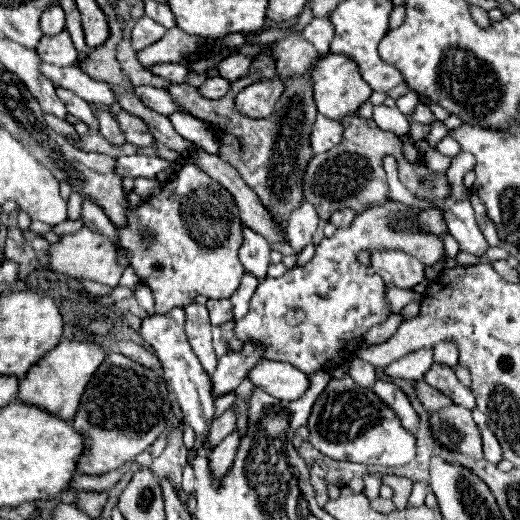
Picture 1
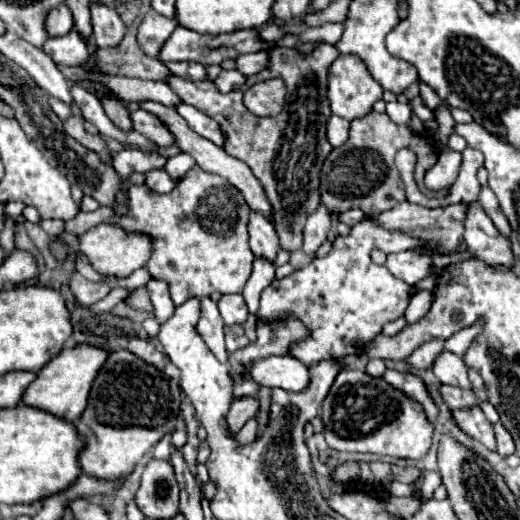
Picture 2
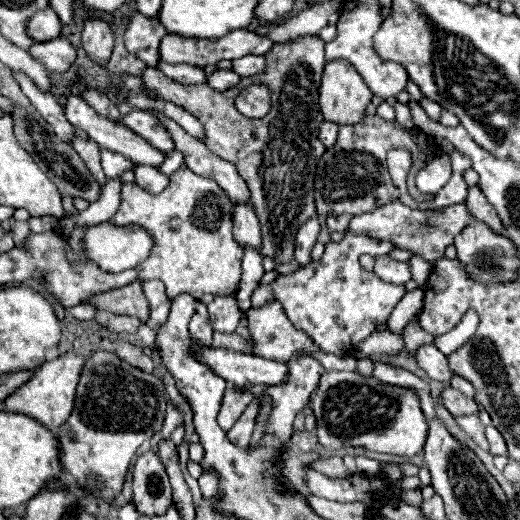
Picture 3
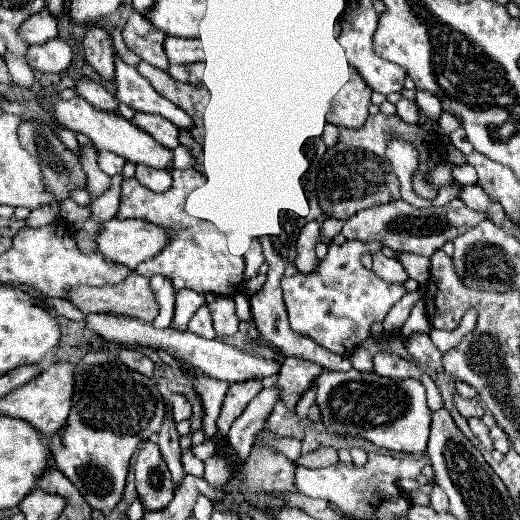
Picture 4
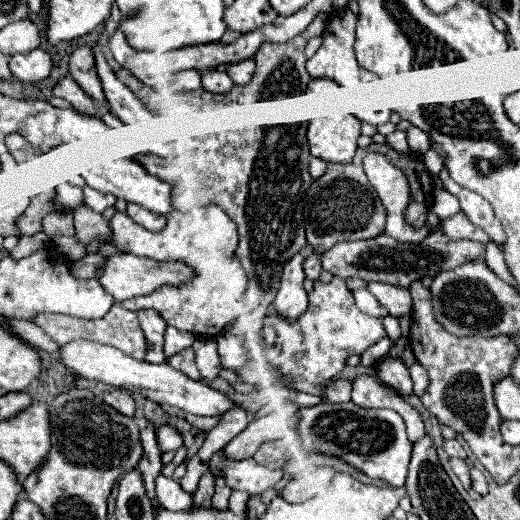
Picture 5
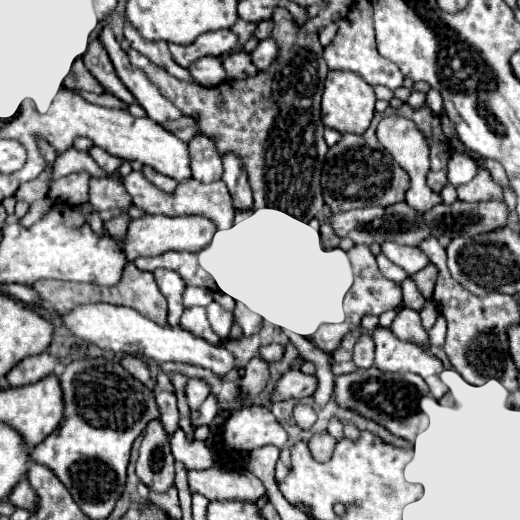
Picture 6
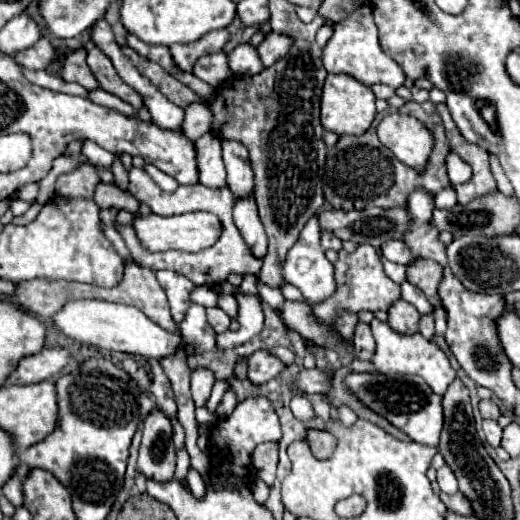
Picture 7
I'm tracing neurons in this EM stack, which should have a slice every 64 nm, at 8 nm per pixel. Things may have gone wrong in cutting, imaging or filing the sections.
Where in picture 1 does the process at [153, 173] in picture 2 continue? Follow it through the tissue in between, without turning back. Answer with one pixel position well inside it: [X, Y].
[146, 188]

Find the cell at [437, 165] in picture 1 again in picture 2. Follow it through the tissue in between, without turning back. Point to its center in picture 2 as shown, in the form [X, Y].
[442, 176]

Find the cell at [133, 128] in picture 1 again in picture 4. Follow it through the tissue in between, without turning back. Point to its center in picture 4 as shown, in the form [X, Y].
[168, 133]

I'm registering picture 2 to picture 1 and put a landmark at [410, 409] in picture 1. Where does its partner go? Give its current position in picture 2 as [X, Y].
[421, 406]

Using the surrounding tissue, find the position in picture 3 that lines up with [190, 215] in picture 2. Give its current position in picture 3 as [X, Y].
[179, 218]

